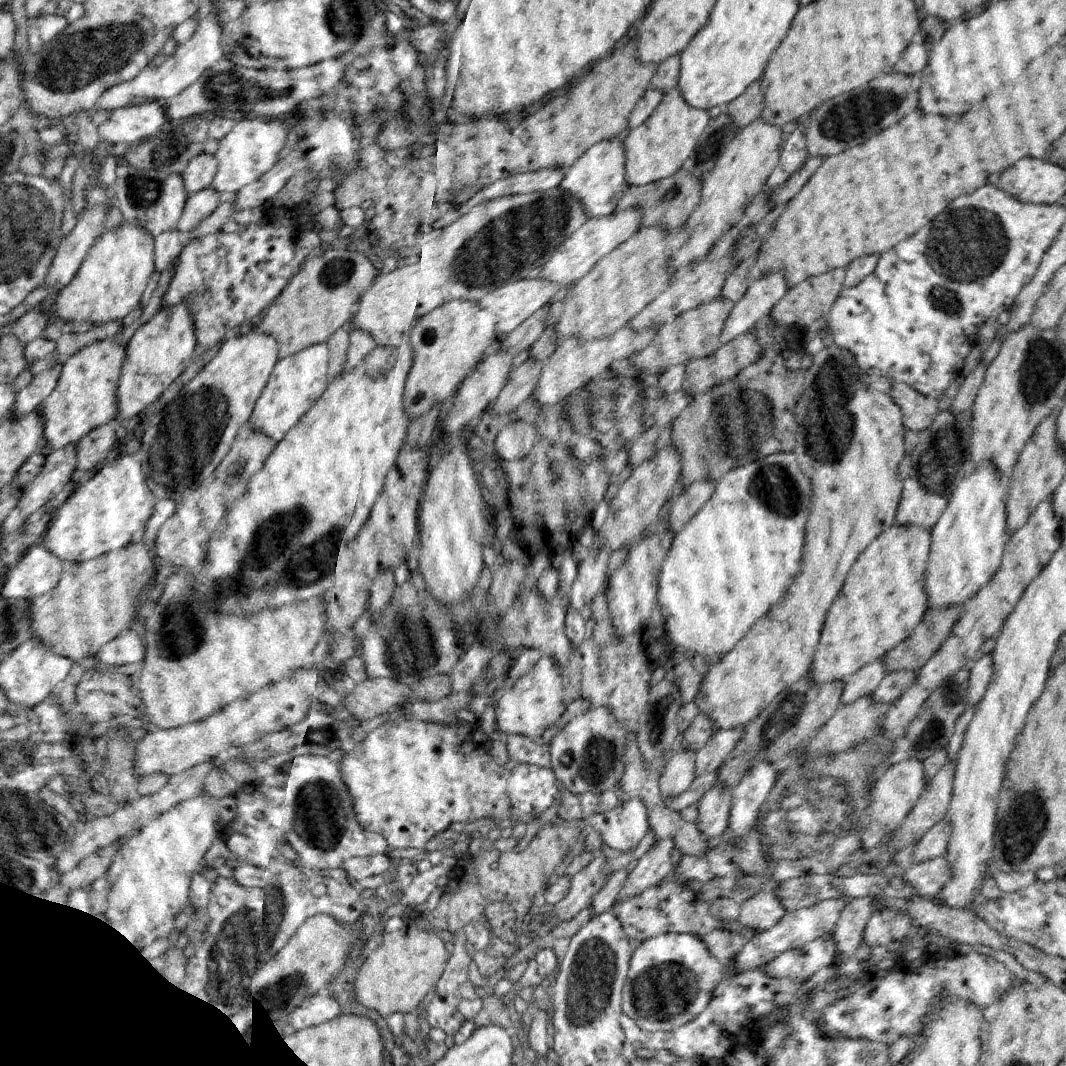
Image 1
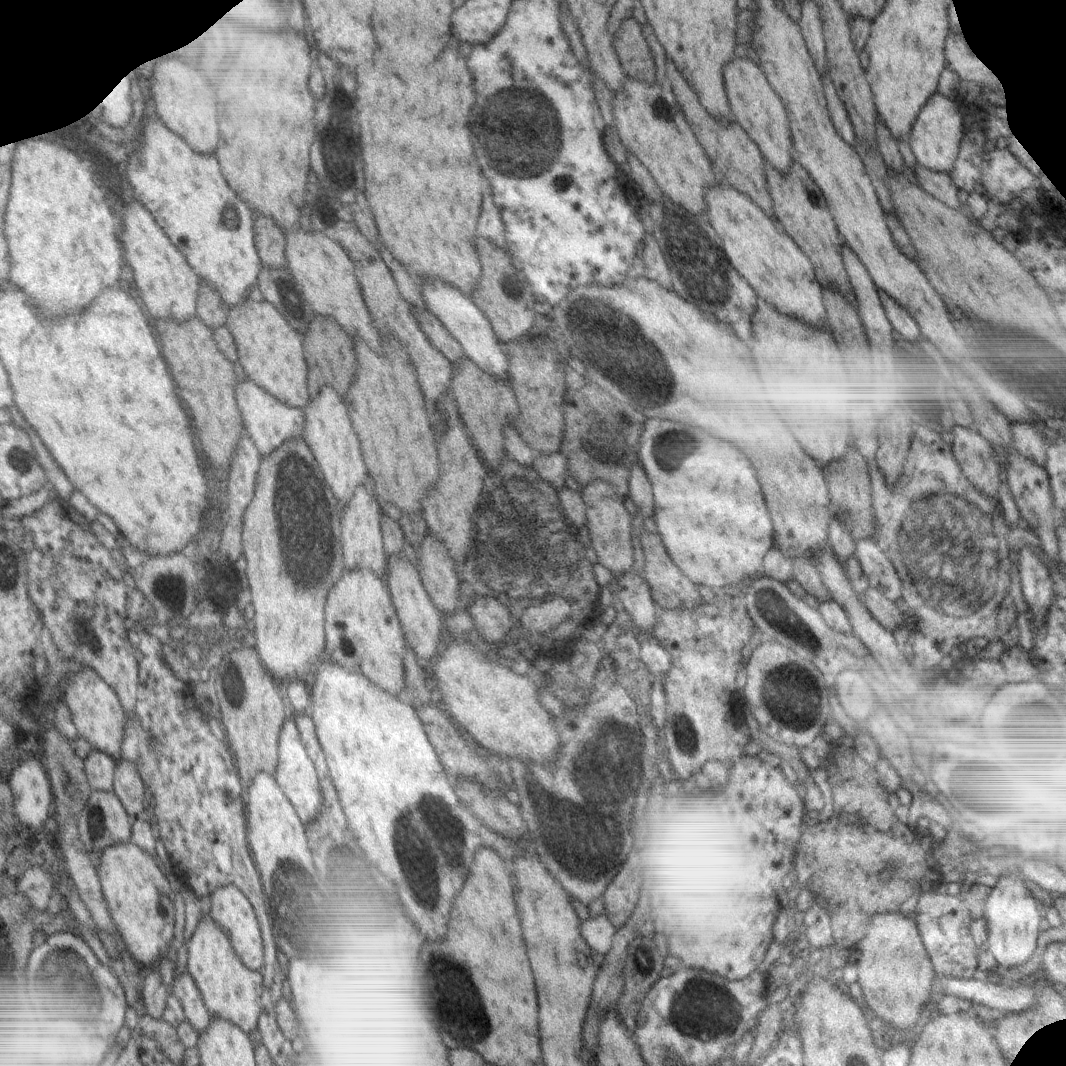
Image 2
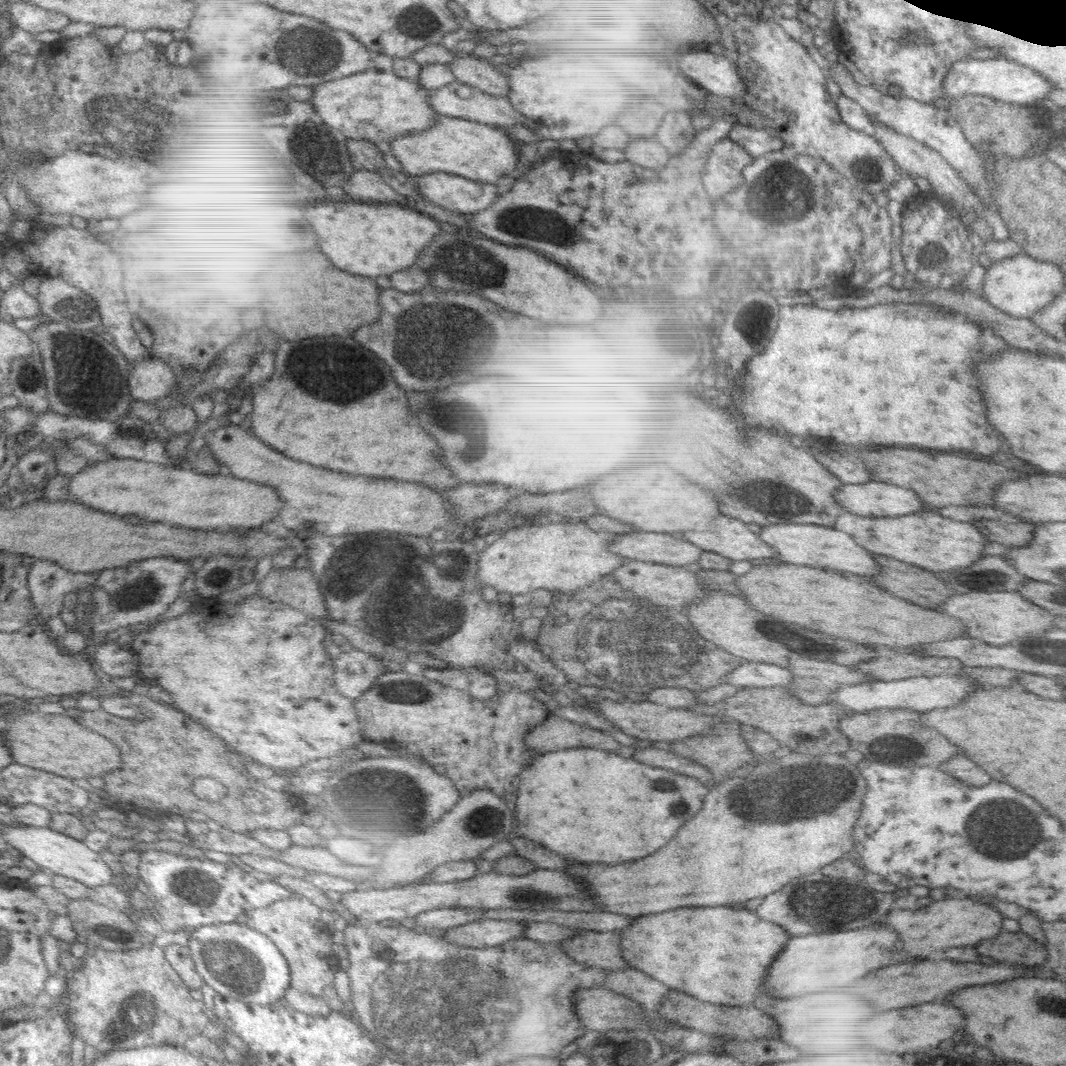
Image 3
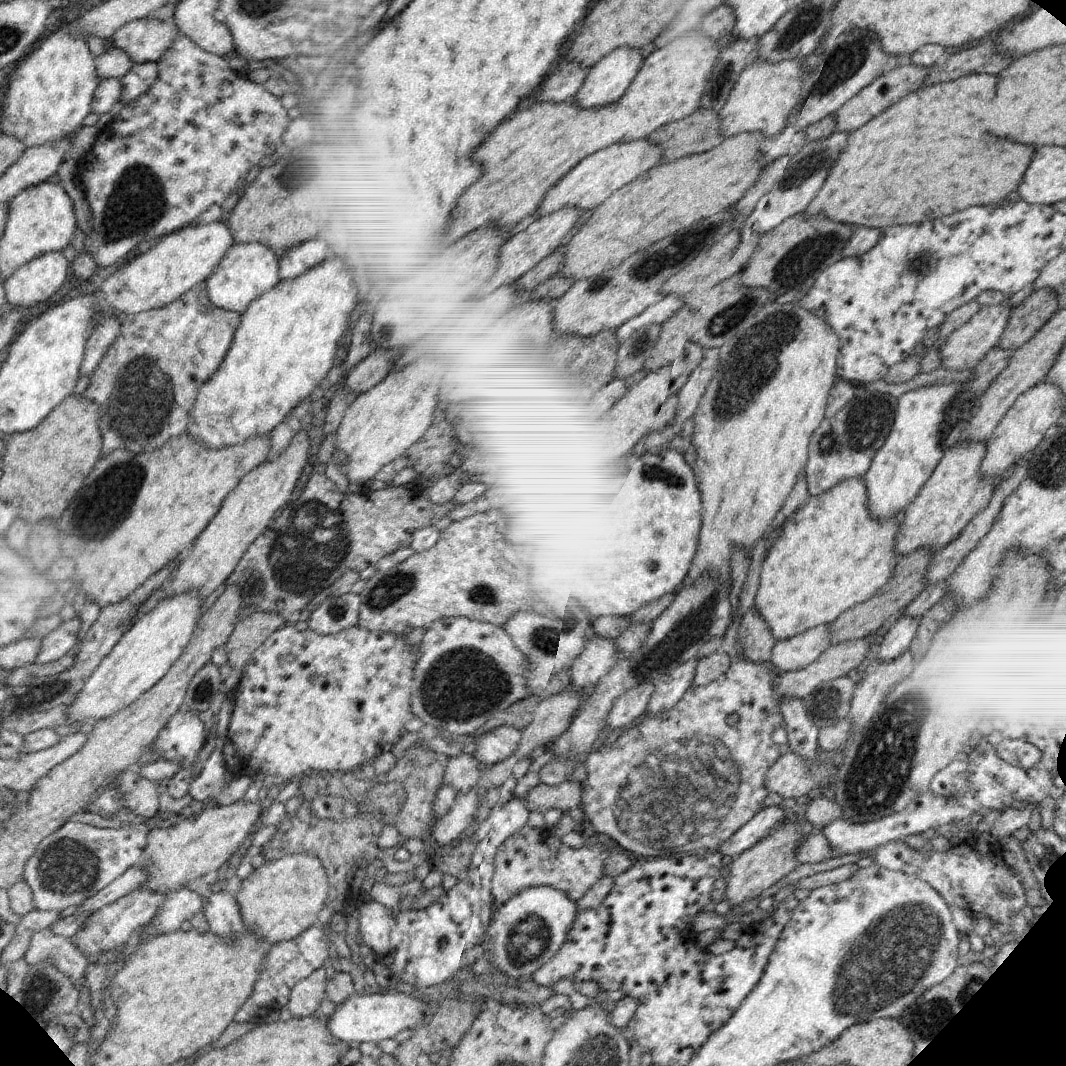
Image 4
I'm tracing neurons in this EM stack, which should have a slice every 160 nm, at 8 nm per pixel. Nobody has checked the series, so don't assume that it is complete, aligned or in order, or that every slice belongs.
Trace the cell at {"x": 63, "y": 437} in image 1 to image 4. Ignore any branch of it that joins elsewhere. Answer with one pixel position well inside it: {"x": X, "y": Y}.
{"x": 42, "y": 218}

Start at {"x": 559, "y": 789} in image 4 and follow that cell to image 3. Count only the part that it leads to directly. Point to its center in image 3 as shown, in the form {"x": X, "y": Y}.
{"x": 320, "y": 898}

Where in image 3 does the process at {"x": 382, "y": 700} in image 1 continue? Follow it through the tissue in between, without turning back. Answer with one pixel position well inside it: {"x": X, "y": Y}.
{"x": 291, "y": 586}

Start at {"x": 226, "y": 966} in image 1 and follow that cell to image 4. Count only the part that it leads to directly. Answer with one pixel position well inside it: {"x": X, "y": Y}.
{"x": 76, "y": 861}

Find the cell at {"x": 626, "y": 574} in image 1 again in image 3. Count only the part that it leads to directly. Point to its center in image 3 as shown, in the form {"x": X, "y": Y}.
{"x": 559, "y": 734}

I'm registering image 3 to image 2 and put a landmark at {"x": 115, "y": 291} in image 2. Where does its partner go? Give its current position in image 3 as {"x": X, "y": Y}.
{"x": 1018, "y": 447}

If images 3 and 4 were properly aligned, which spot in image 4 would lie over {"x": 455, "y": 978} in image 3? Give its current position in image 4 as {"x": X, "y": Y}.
{"x": 658, "y": 769}

